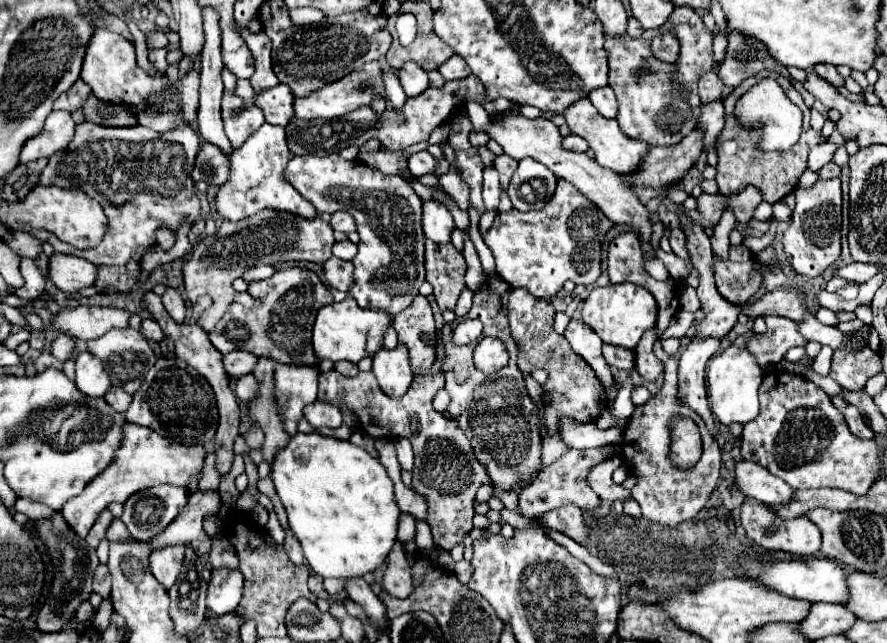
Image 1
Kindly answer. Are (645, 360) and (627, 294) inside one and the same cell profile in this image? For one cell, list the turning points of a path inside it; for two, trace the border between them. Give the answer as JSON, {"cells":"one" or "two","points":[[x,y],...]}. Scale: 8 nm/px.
{"cells":"two","points":[[635,349],[644,332],[656,325]]}

